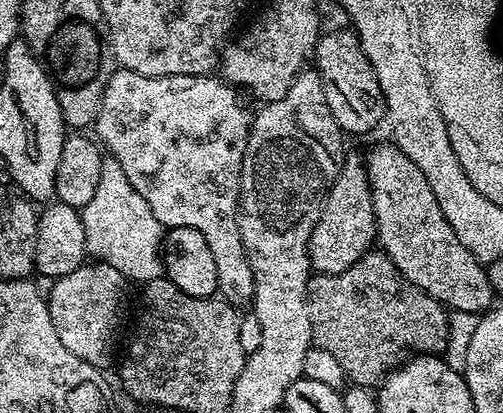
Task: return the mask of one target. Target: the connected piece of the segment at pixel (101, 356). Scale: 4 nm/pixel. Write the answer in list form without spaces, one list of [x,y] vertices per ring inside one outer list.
[[[87,261],[80,269],[53,280],[51,287],[54,288],[48,291],[48,302],[60,342],[80,361],[106,369],[114,355],[114,338],[122,327],[122,310],[126,307],[128,281],[120,269],[101,261]]]

